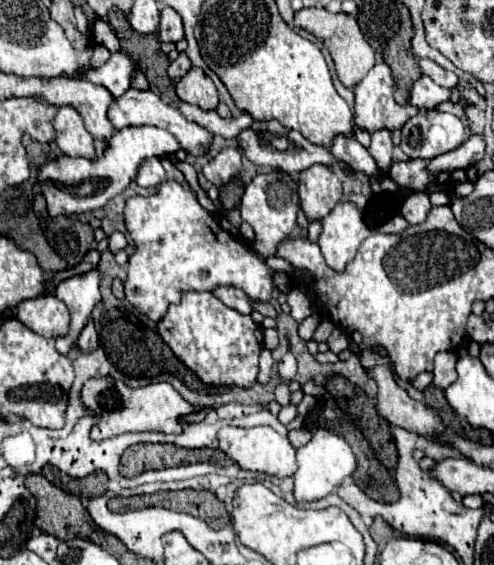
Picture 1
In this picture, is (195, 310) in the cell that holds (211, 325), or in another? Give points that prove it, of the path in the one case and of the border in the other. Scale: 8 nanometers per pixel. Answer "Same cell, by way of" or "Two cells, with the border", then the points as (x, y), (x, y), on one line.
Same cell, by way of (198, 324)

